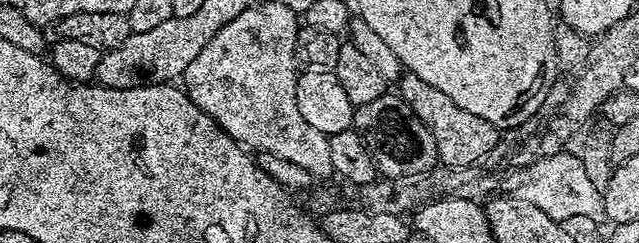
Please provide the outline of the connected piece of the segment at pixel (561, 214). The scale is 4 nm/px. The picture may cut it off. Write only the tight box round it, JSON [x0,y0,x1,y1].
[518,151,604,223]

